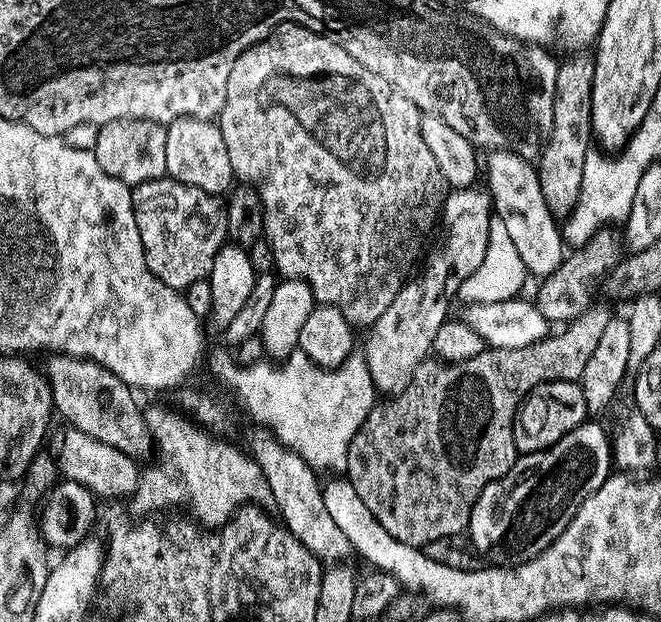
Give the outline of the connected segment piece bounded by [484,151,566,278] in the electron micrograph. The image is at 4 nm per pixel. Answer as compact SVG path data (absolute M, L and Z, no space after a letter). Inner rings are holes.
M489 151L484 160L484 182L493 213L502 218L527 271L536 278L549 276L566 255L566 244L557 219L546 206L535 165L512 151Z

